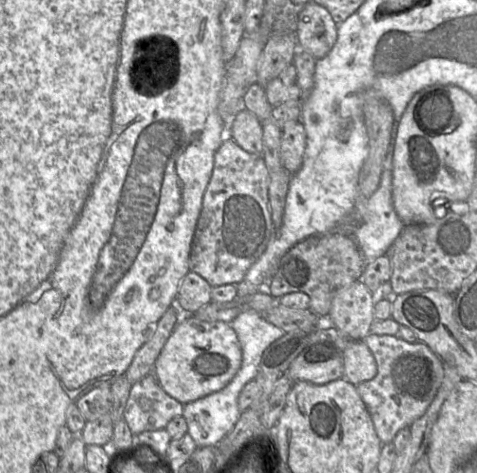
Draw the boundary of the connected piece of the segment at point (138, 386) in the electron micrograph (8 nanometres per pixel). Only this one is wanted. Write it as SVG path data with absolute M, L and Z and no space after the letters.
M153 372L132 384L123 417L133 435L144 431L165 429L168 422L183 414L184 405L168 395L158 383Z

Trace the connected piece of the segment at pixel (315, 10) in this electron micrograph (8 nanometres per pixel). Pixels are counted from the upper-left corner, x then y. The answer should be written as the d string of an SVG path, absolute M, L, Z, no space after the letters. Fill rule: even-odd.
M309 1L298 8L298 48L308 52L316 60L325 57L337 40L338 26L326 8Z

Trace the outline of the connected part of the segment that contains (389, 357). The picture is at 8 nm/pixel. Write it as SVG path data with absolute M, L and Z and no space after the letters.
M369 334L364 339L377 363L377 375L356 386L382 444L393 442L399 430L422 417L444 377L442 360L424 343L408 343L392 335Z

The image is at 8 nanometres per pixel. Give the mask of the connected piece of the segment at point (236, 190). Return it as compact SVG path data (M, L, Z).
M226 135L214 155L212 176L204 192L190 254L190 270L203 277L211 287L238 284L265 251L275 230L269 208L268 185L269 170L263 155L245 151Z

